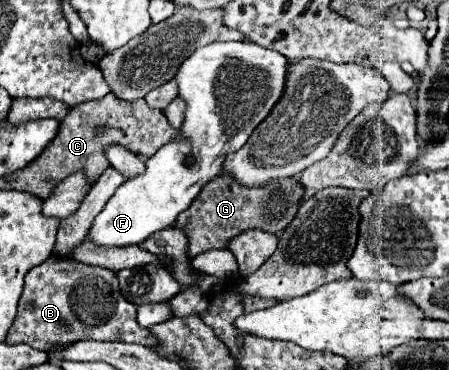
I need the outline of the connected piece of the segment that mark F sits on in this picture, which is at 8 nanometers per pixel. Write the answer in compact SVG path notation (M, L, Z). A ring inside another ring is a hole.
M248 41L210 43L196 49L180 65L176 73L176 81L180 85L180 97L186 101L184 123L176 139L172 139L170 143L160 147L156 155L146 159L146 171L140 177L128 179L116 189L112 199L106 203L104 211L98 213L98 217L94 219L92 229L88 233L90 239L98 245L116 245L116 247L138 245L144 239L148 239L152 233L170 227L176 221L176 217L182 211L186 211L190 203L200 195L202 187L222 173L224 157L244 147L256 125L260 125L260 121L264 121L264 117L268 117L268 113L276 107L276 101L280 101L280 97L284 95L288 65L290 61L284 55ZM188 157L194 157L194 163L188 163Z

